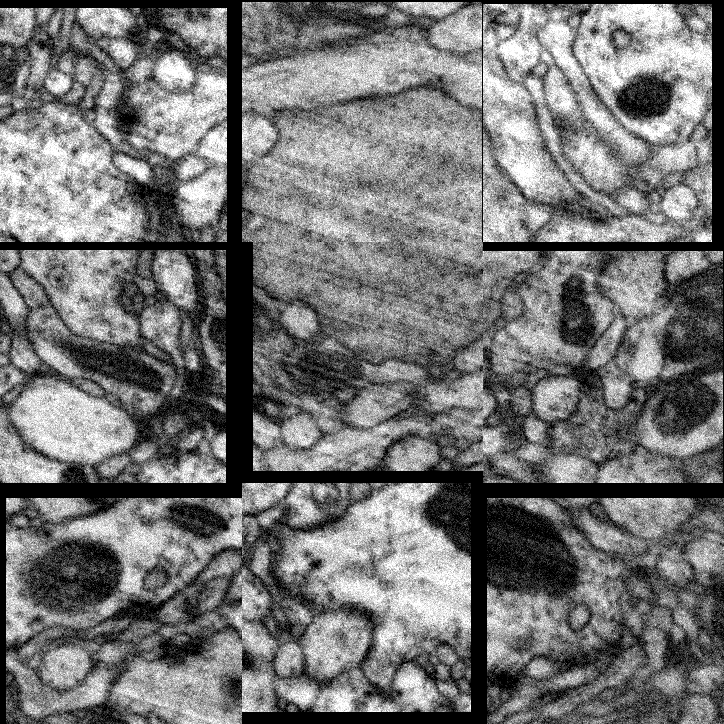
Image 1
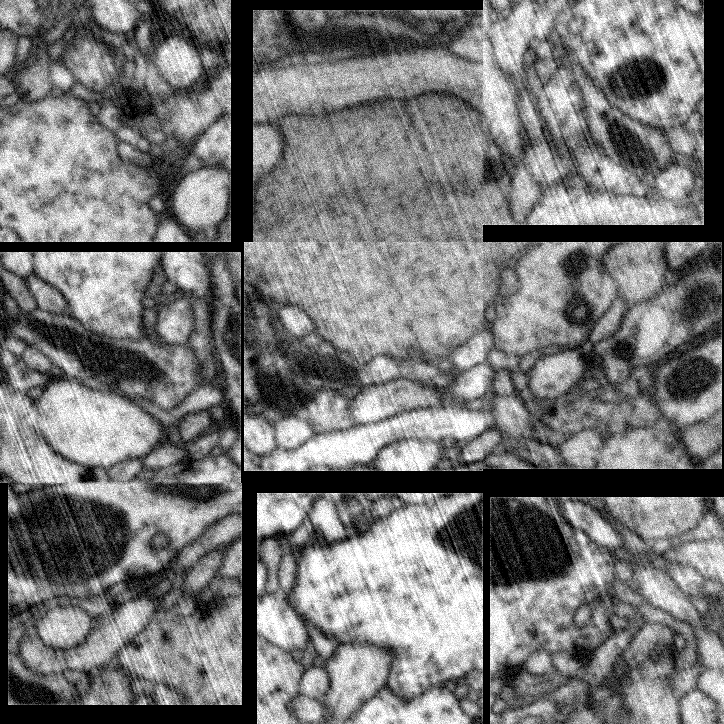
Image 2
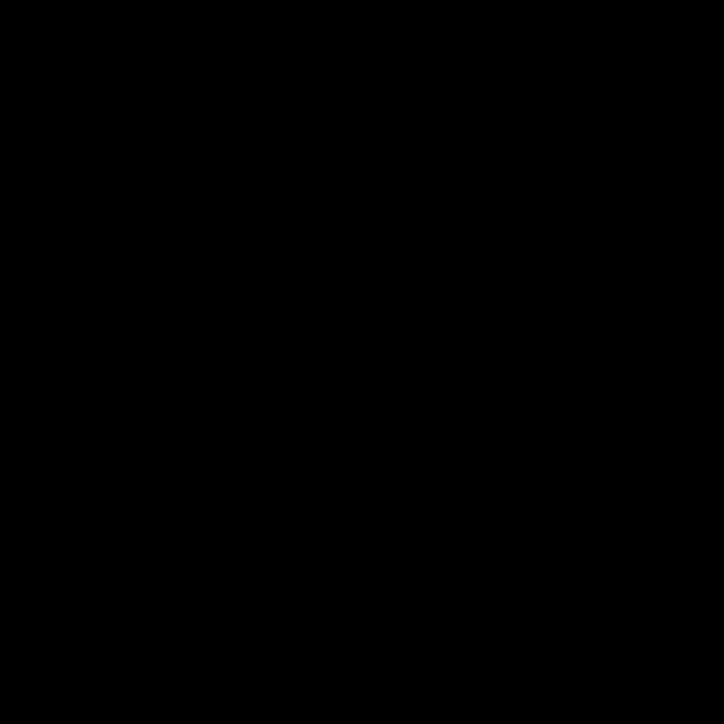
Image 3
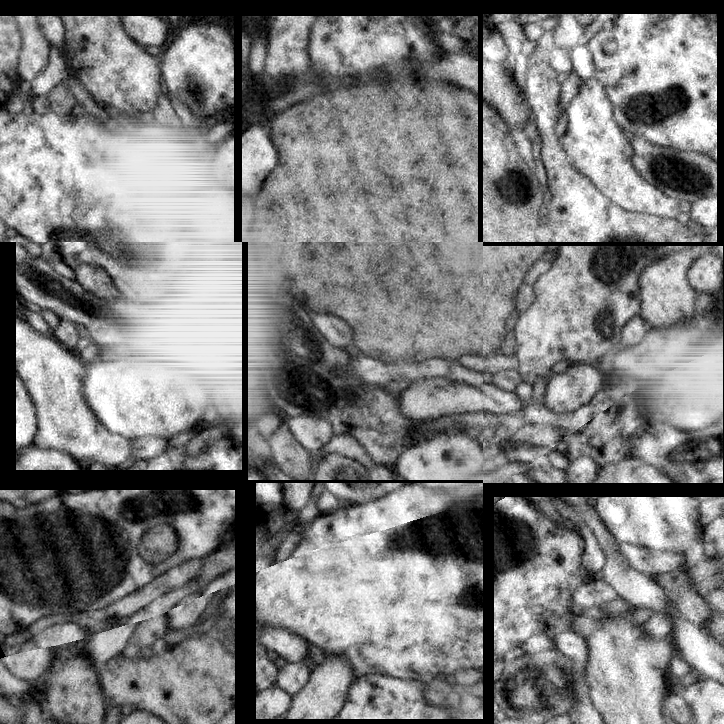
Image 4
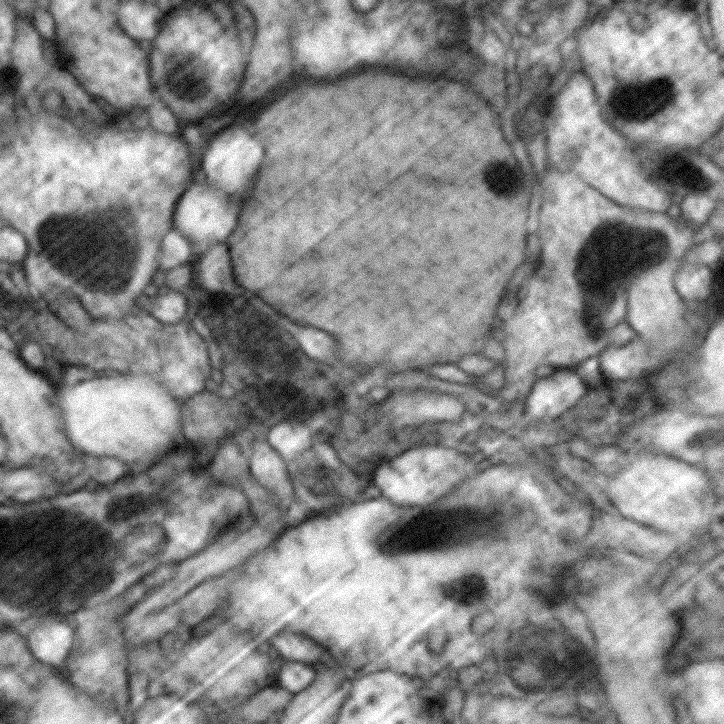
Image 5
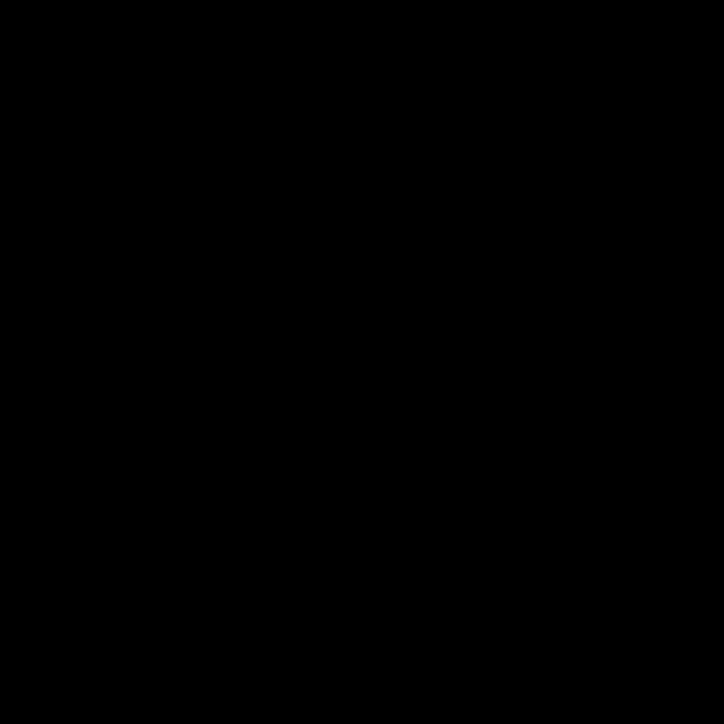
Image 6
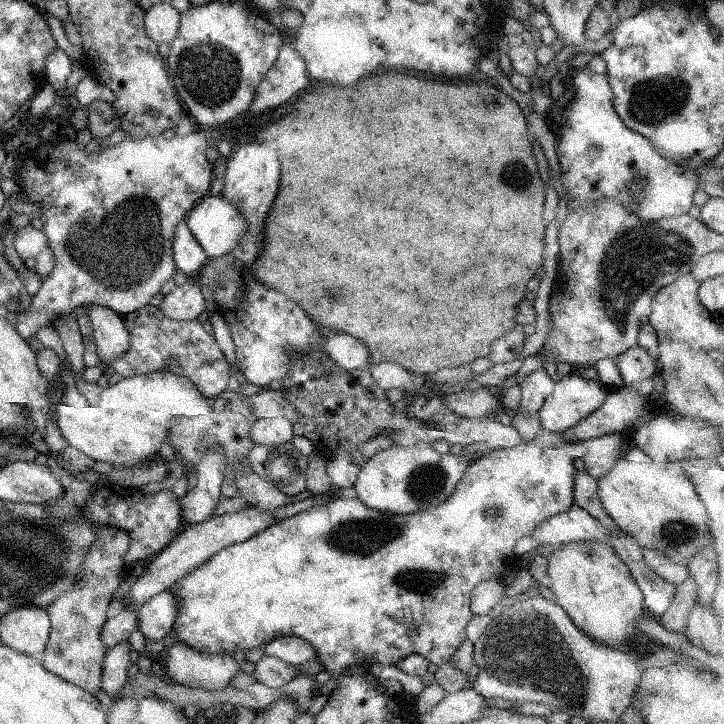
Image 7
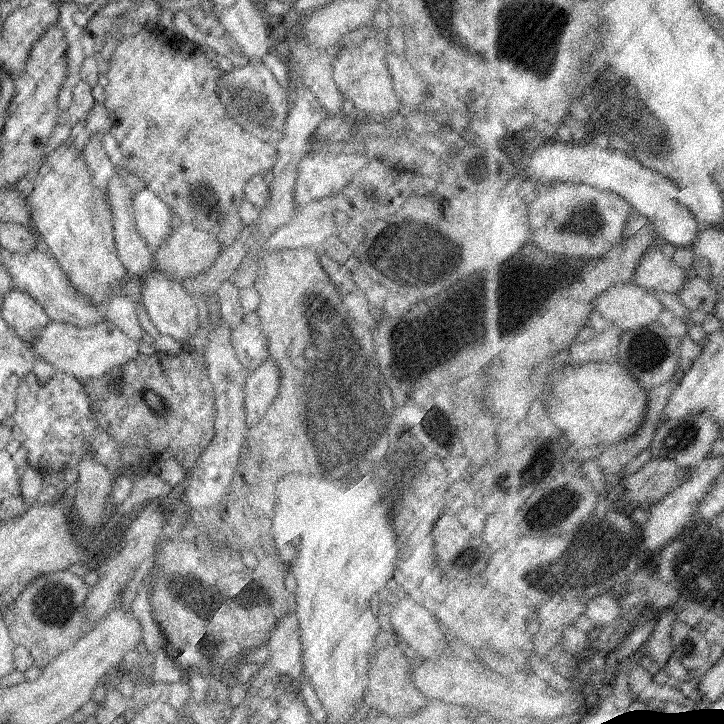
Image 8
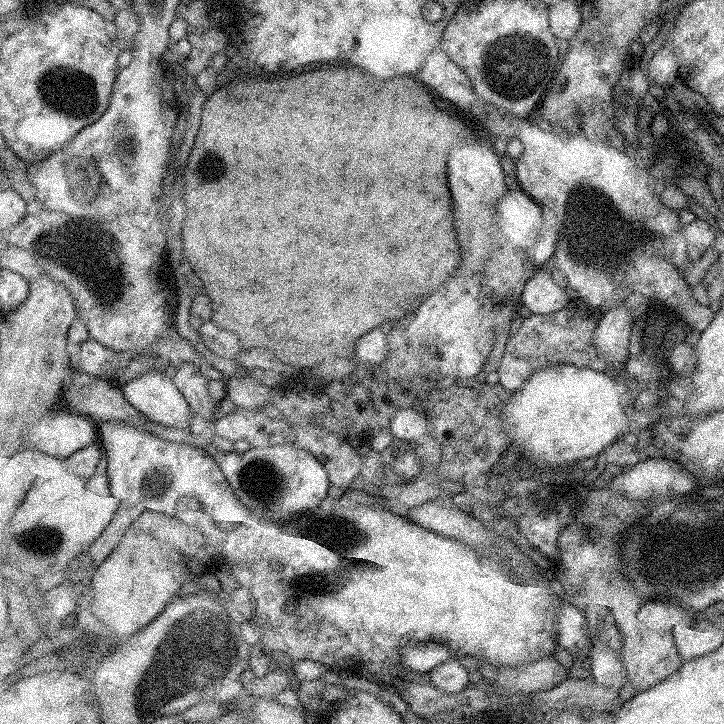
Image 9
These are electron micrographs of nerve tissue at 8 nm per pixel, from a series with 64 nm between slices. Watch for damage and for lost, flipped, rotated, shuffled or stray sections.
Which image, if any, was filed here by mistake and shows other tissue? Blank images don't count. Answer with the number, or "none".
8

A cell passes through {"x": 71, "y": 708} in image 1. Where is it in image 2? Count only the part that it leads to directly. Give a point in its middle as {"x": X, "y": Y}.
{"x": 97, "y": 647}

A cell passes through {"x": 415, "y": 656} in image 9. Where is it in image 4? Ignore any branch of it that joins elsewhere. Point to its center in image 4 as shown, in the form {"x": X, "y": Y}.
{"x": 289, "y": 648}

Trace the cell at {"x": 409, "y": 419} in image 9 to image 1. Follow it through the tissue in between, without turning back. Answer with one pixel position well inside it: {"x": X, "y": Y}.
{"x": 299, "y": 432}

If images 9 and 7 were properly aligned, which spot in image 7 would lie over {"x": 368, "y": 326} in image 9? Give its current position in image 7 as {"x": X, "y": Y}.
{"x": 357, "y": 333}

